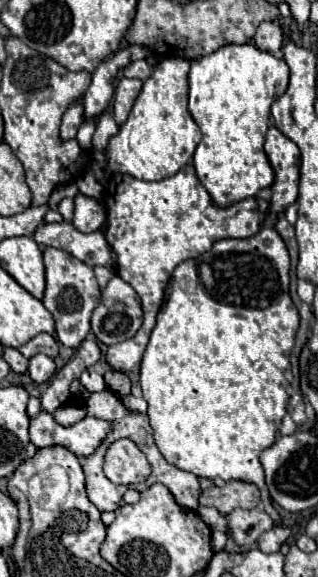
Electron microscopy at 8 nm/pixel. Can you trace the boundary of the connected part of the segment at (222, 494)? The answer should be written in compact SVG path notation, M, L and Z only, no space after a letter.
M227 482L223 488L211 486L201 492L201 506L213 506L221 514L229 514L235 508L255 508L259 504L259 488L251 482Z

